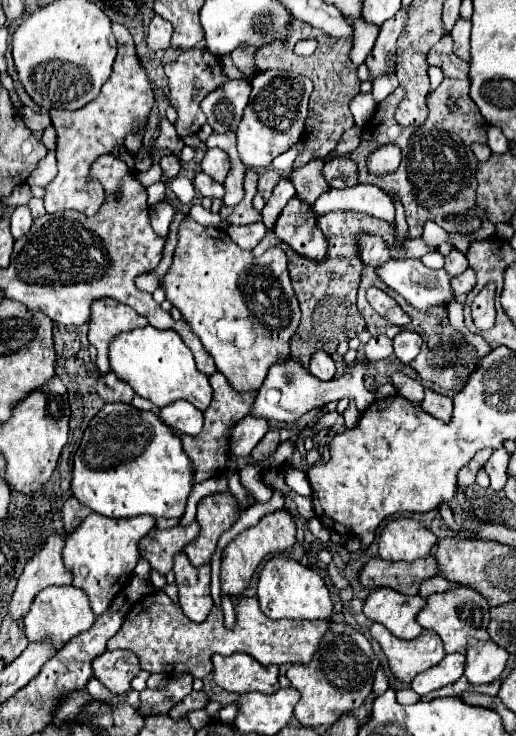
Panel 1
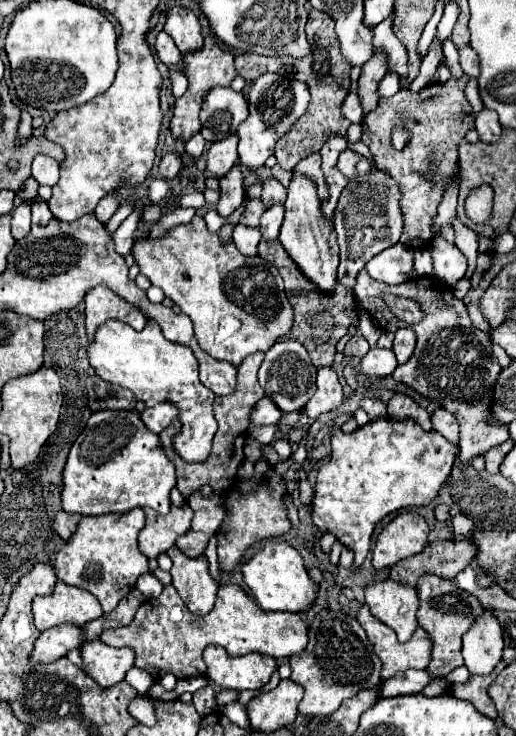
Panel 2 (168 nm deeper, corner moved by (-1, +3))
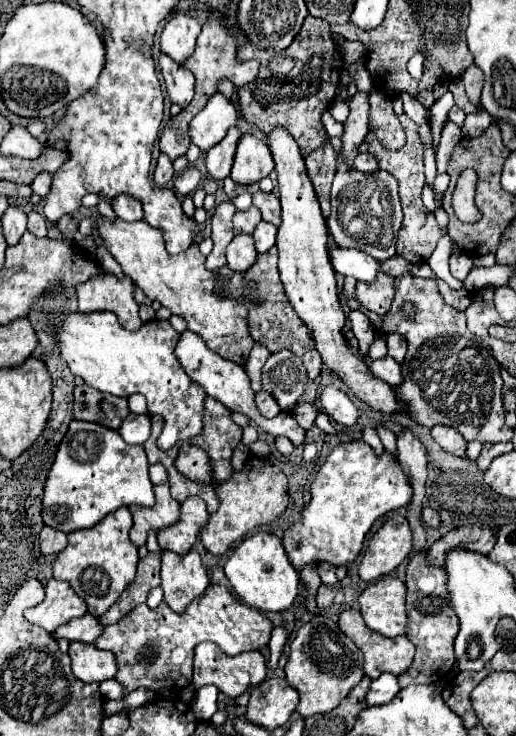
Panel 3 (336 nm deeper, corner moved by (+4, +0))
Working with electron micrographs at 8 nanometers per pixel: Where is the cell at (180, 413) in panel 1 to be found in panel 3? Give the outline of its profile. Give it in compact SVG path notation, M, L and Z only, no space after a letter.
M129 414L127 420L123 420L119 434L127 444L145 444L151 434L151 418L147 414Z

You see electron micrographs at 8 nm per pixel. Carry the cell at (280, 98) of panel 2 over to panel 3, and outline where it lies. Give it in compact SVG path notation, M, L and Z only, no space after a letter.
M243 134L231 168L233 182L253 184L265 178L271 170L273 170L273 158L269 146L253 134Z

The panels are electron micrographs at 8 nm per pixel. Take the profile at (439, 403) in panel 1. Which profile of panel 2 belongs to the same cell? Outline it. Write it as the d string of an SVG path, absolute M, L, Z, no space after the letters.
M436 409L436 413L432 415L432 425L450 443L458 445L458 441L460 441L460 437L458 437L458 421L456 421L456 417L452 413L448 413L446 409Z

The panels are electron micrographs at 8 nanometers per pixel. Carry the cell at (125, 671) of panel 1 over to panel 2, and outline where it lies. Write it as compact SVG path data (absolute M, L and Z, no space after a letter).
M86 641L80 647L82 669L100 687L112 687L120 683L126 671L134 665L134 651L128 647L108 647L102 641Z

